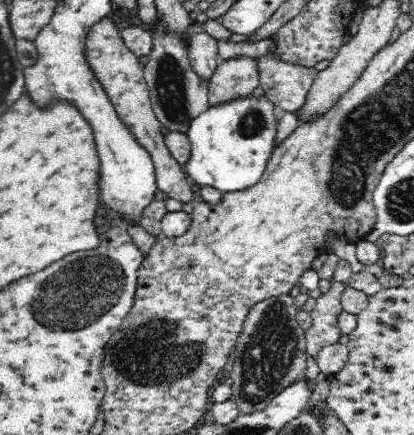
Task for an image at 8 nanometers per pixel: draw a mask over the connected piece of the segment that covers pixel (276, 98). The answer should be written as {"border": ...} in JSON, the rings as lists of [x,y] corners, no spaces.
{"border":[[[276,54],[263,55],[256,60],[260,86],[276,109],[280,113],[302,109],[318,69],[284,62]]]}

